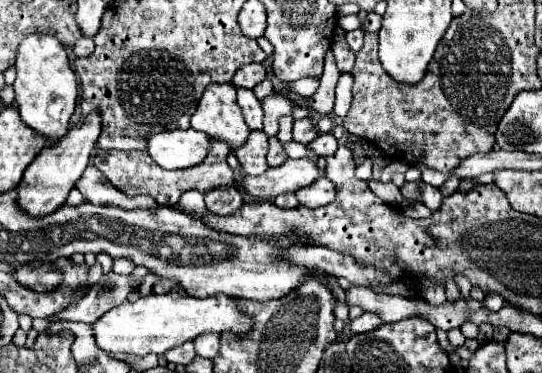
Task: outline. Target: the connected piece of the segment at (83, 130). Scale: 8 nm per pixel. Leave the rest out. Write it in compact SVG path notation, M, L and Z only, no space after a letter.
M94 113L86 121L82 121L80 127L70 129L64 135L64 139L60 139L54 147L46 147L34 159L34 163L24 171L24 179L20 181L20 185L16 189L18 209L22 213L26 213L28 217L46 217L46 215L54 213L56 209L60 209L66 203L70 189L76 185L82 171L86 169L98 135L100 135L100 117L98 117L98 113Z

